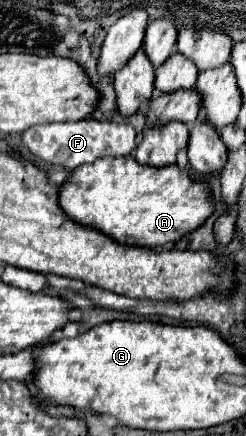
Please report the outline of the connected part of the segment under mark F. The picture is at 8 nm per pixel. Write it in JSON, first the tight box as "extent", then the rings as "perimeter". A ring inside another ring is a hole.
{"extent":[23,120,137,170],"perimeter":[[[79,120],[79,122],[63,122],[63,124],[45,124],[45,126],[33,126],[27,132],[23,132],[23,144],[29,148],[29,152],[47,162],[47,164],[59,164],[63,168],[75,170],[81,164],[95,162],[103,156],[127,156],[137,148],[137,132],[131,124],[113,124],[113,122],[99,122],[99,120]]]}

